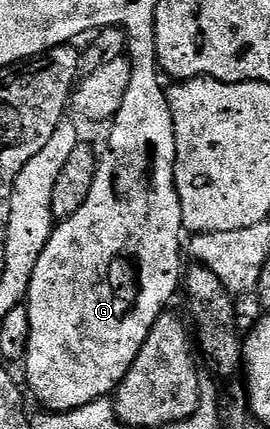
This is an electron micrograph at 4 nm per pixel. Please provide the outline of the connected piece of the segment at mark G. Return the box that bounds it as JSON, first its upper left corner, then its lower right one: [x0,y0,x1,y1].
[22,17,184,413]

